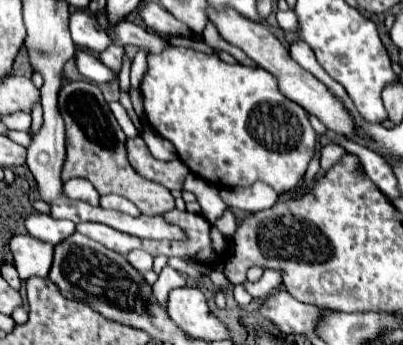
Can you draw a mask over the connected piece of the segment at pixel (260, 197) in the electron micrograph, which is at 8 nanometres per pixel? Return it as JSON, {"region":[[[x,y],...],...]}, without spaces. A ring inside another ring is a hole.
{"region":[[[255,183],[251,187],[223,187],[219,193],[227,207],[243,209],[249,213],[269,209],[277,203],[277,193],[265,183]]]}

